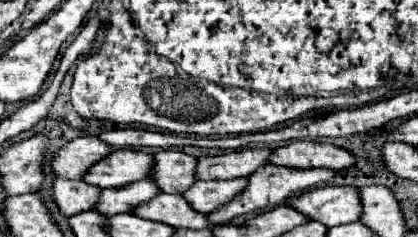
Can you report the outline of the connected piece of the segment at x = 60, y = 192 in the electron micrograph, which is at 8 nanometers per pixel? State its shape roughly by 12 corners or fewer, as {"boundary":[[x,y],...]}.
{"boundary":[[55,179],[51,199],[65,217],[93,209],[99,187]]}

